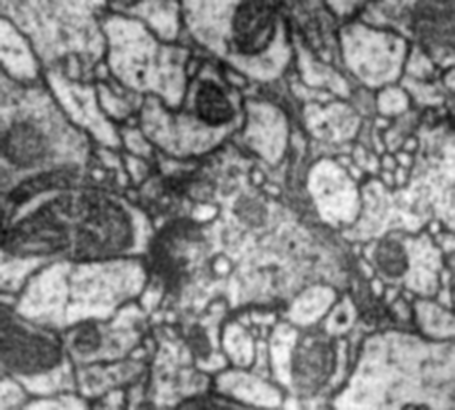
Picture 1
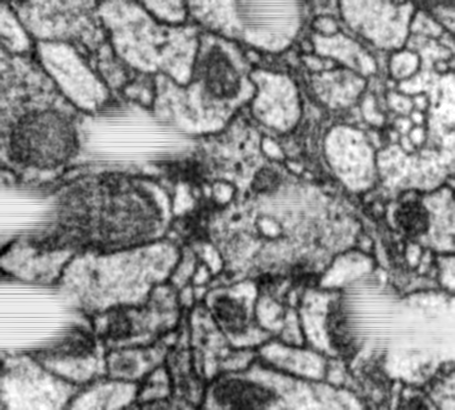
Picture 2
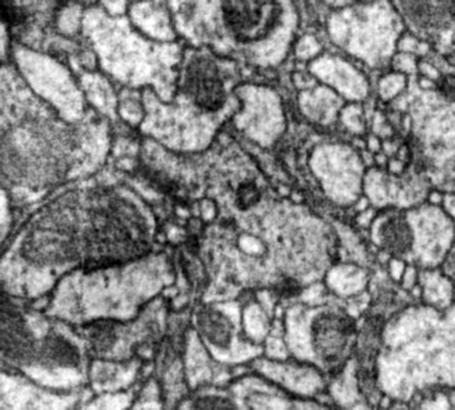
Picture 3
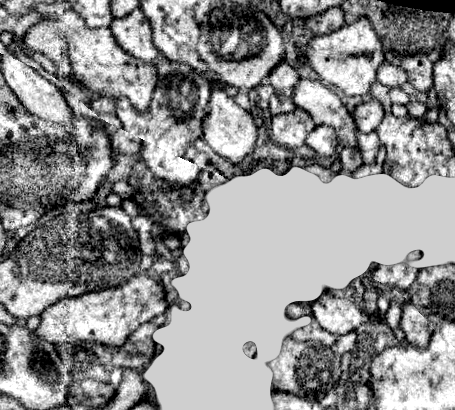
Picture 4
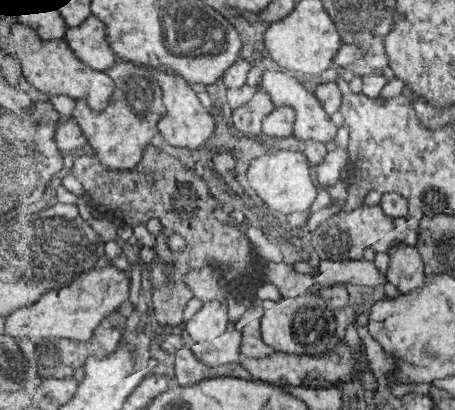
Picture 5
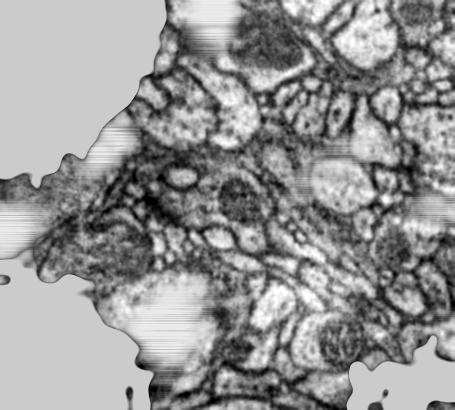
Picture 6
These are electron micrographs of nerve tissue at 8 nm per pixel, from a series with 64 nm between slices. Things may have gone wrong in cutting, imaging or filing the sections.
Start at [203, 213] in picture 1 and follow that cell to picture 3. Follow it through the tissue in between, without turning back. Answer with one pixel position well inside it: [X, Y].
[209, 214]

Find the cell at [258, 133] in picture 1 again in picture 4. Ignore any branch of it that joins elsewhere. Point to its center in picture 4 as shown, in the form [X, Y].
[230, 131]

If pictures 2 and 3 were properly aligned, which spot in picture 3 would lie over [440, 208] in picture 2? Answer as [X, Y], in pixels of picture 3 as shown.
[426, 227]

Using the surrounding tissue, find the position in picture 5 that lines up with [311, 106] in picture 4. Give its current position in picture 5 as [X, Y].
[270, 95]

